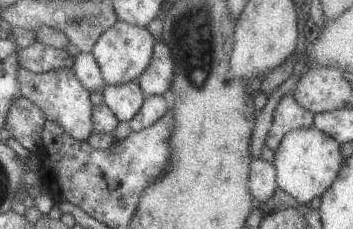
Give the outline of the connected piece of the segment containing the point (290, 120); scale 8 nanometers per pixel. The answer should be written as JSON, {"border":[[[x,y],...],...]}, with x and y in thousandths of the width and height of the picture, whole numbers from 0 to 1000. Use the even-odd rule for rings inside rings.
{"border":[[[824,415],[796,424],[768,498],[751,633],[776,664],[807,581],[887,550],[887,502],[873,480],[856,476]]]}

